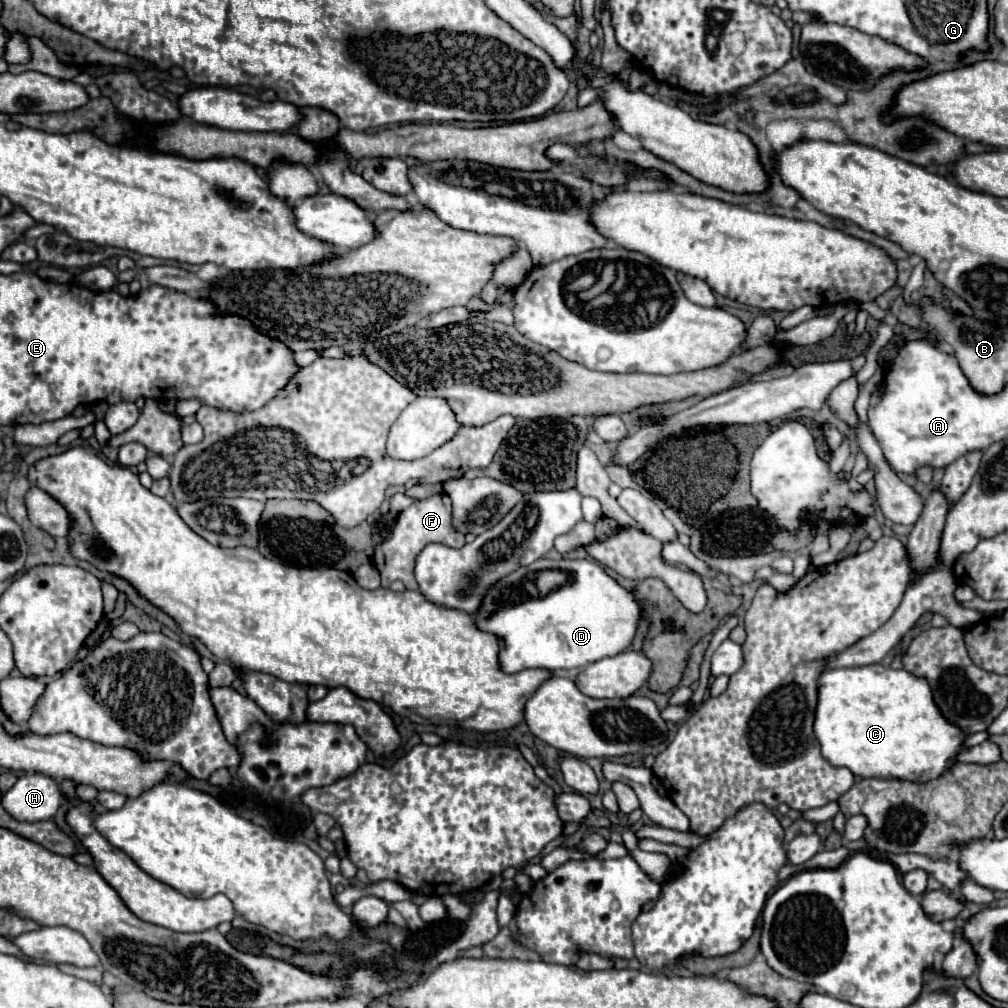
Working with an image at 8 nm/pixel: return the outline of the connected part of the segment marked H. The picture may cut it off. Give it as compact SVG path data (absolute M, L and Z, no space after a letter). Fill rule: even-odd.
M26 773L2 795L2 805L18 821L52 819L62 803L58 783L42 773Z

